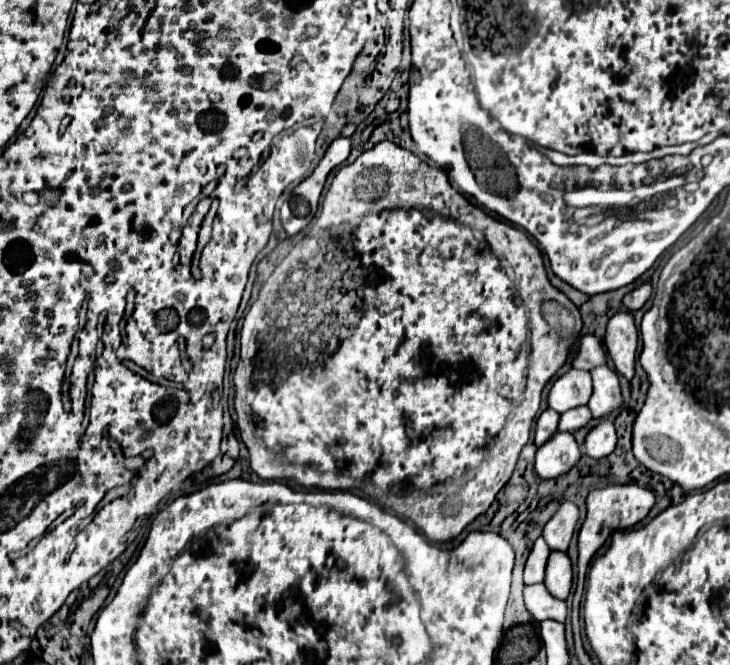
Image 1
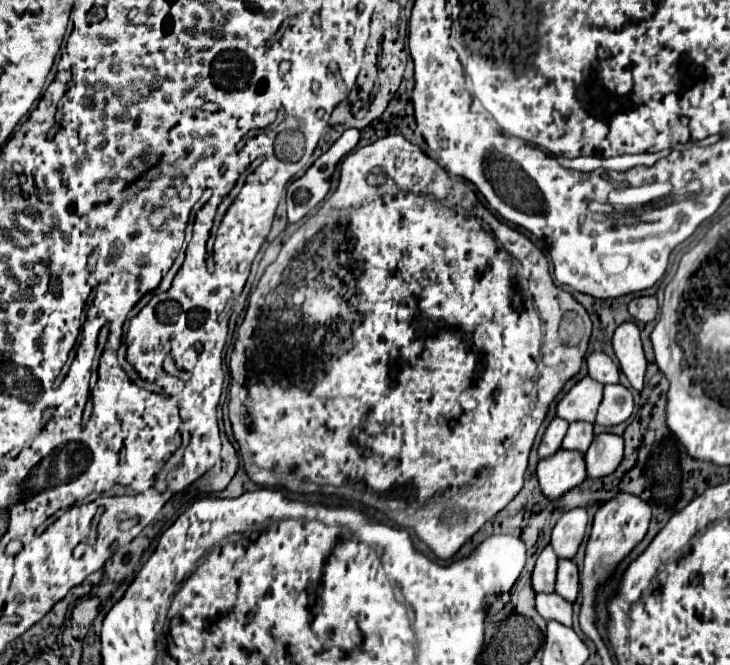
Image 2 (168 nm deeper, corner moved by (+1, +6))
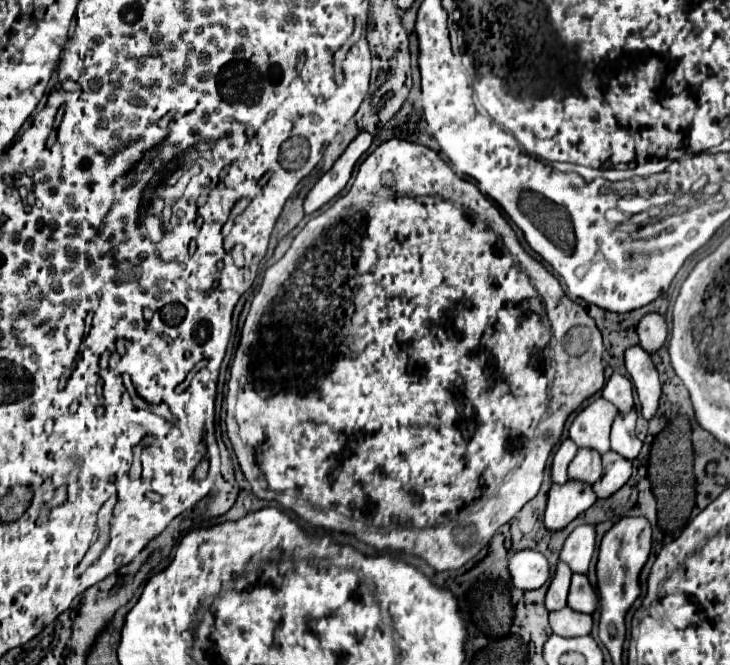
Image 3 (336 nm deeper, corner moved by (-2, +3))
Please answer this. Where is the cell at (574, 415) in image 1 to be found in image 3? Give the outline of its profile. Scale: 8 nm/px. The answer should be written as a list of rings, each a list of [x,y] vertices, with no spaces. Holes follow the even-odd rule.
[[[579,448],[575,458],[569,464],[569,478],[585,480],[587,484],[593,484],[601,476],[601,456],[595,450]]]

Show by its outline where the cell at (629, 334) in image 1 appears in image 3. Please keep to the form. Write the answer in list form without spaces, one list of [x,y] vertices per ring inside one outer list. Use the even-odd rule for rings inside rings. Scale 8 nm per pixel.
[[[631,346],[625,350],[625,368],[631,374],[633,386],[637,388],[641,412],[645,420],[649,420],[655,414],[661,396],[661,382],[655,364],[641,346]]]

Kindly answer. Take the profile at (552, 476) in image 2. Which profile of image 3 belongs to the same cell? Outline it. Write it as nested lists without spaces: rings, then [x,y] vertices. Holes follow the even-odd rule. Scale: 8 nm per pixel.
[[[567,480],[565,484],[551,484],[545,526],[549,530],[565,528],[575,516],[585,512],[597,500],[593,488],[581,480]]]

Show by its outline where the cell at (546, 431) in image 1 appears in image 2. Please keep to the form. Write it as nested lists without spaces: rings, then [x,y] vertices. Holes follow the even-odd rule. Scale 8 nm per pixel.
[[[554,417],[552,419],[552,423],[548,425],[548,429],[544,433],[544,439],[540,443],[540,449],[538,449],[540,459],[552,457],[562,447],[562,439],[566,435],[566,429],[568,429],[568,423],[564,419],[560,419],[560,417]]]

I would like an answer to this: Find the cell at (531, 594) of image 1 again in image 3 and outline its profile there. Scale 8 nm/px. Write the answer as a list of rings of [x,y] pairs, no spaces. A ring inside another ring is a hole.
[[[569,606],[557,612],[549,612],[549,624],[559,636],[585,636],[591,632],[591,616],[583,612],[575,612]]]

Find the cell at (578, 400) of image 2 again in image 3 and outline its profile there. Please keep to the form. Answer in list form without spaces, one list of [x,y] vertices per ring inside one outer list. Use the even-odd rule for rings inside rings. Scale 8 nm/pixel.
[[[597,396],[591,398],[589,404],[577,412],[569,426],[569,436],[577,446],[593,448],[599,454],[609,450],[609,430],[611,422],[617,414],[617,408],[609,404],[609,400]]]

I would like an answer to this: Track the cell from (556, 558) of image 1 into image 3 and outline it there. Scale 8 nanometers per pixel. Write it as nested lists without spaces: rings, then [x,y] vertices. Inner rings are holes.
[[[573,574],[571,576],[571,588],[569,588],[569,598],[567,598],[567,606],[577,610],[577,612],[585,612],[591,614],[595,610],[597,604],[597,596],[587,580],[585,574]]]

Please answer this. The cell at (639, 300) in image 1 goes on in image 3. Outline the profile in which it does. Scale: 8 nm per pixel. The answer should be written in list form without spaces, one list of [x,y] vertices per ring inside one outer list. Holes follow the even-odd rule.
[[[649,312],[639,320],[637,326],[637,334],[639,334],[639,344],[643,350],[647,352],[655,352],[657,348],[661,348],[667,340],[667,324],[665,318],[657,312]]]

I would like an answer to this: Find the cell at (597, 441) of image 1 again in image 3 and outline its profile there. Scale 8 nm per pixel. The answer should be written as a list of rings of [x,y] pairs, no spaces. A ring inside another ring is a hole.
[[[609,450],[603,454],[603,476],[593,484],[597,498],[607,498],[617,492],[631,476],[631,462]]]

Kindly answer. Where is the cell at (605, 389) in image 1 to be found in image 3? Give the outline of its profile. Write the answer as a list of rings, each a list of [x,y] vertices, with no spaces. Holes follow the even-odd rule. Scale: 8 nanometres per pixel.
[[[633,406],[627,414],[621,416],[621,412],[617,412],[615,422],[611,426],[611,450],[615,450],[617,454],[633,460],[637,458],[643,442],[635,436],[635,420],[637,420],[637,408]]]

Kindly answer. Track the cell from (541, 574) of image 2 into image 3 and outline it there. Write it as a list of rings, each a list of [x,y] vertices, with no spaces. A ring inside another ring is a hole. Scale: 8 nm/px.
[[[557,562],[557,568],[551,576],[549,590],[545,594],[545,606],[547,610],[561,610],[567,606],[567,592],[569,592],[569,576],[571,568],[565,562]]]

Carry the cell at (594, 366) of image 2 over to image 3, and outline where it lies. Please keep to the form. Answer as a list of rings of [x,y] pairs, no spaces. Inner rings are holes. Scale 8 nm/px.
[[[613,372],[611,378],[605,382],[601,396],[613,402],[621,412],[627,412],[633,404],[633,386],[625,376],[621,376],[619,372]]]

